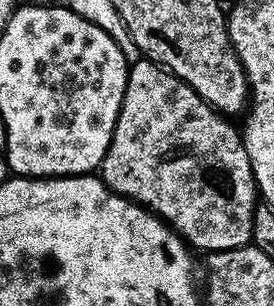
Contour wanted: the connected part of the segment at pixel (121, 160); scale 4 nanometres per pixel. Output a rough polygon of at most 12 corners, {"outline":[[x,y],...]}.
{"outline":[[141,59],[98,170],[193,250],[252,240],[235,129]]}

